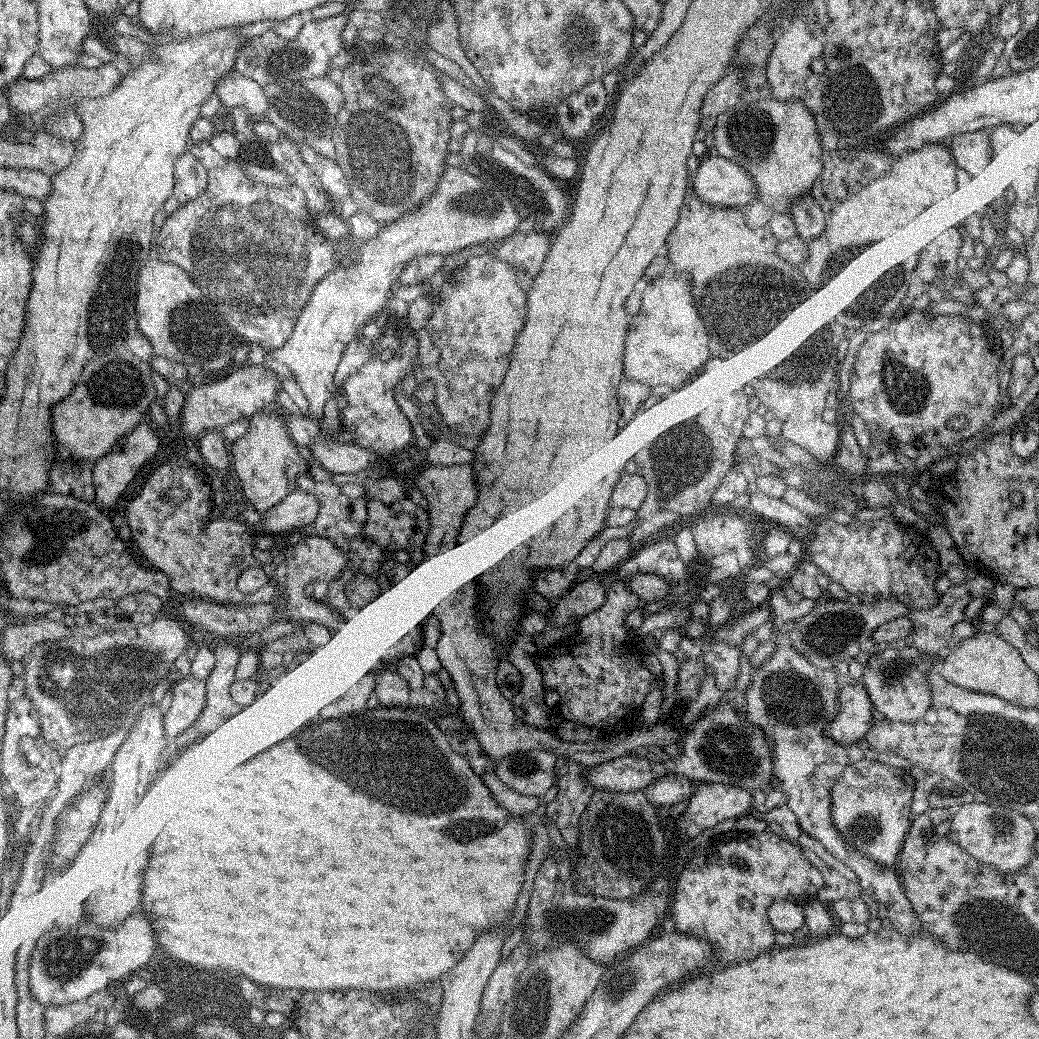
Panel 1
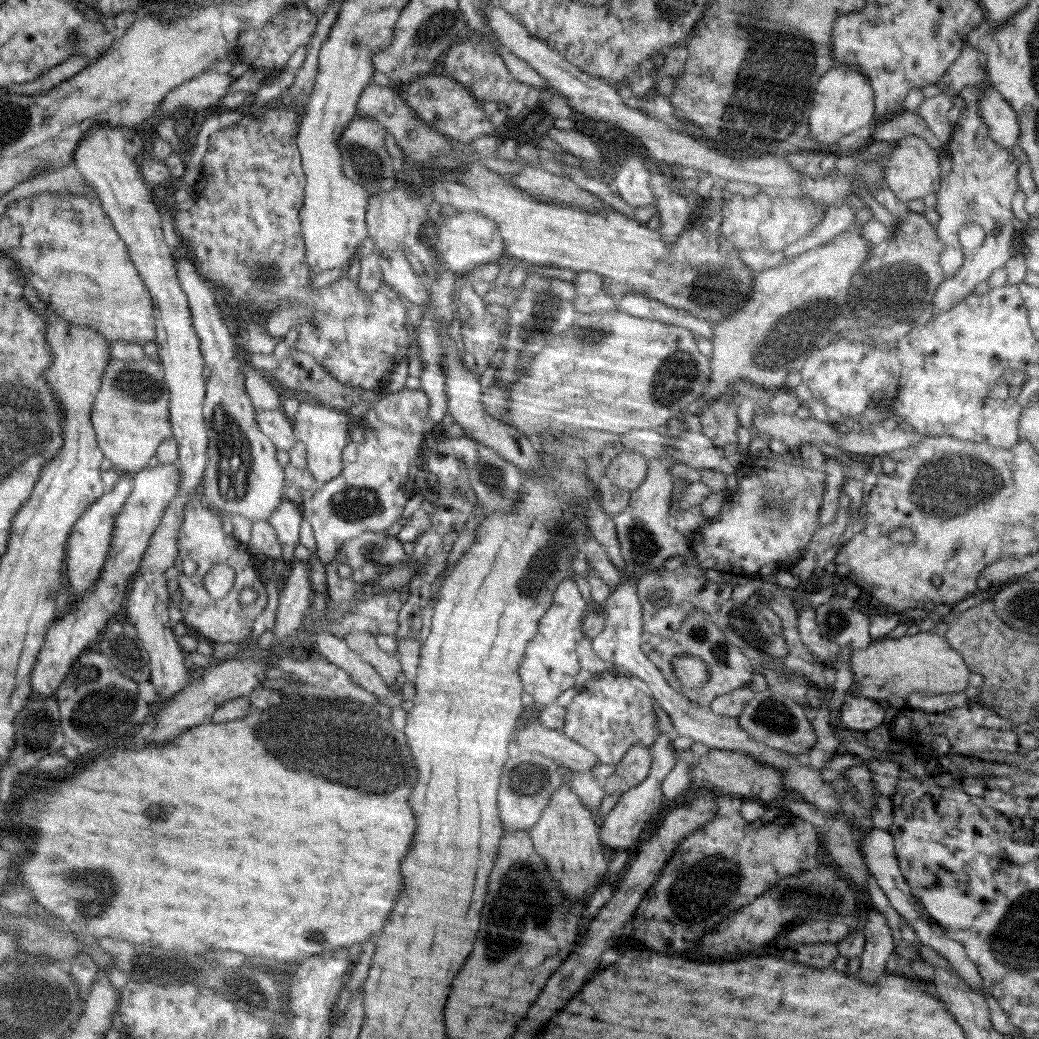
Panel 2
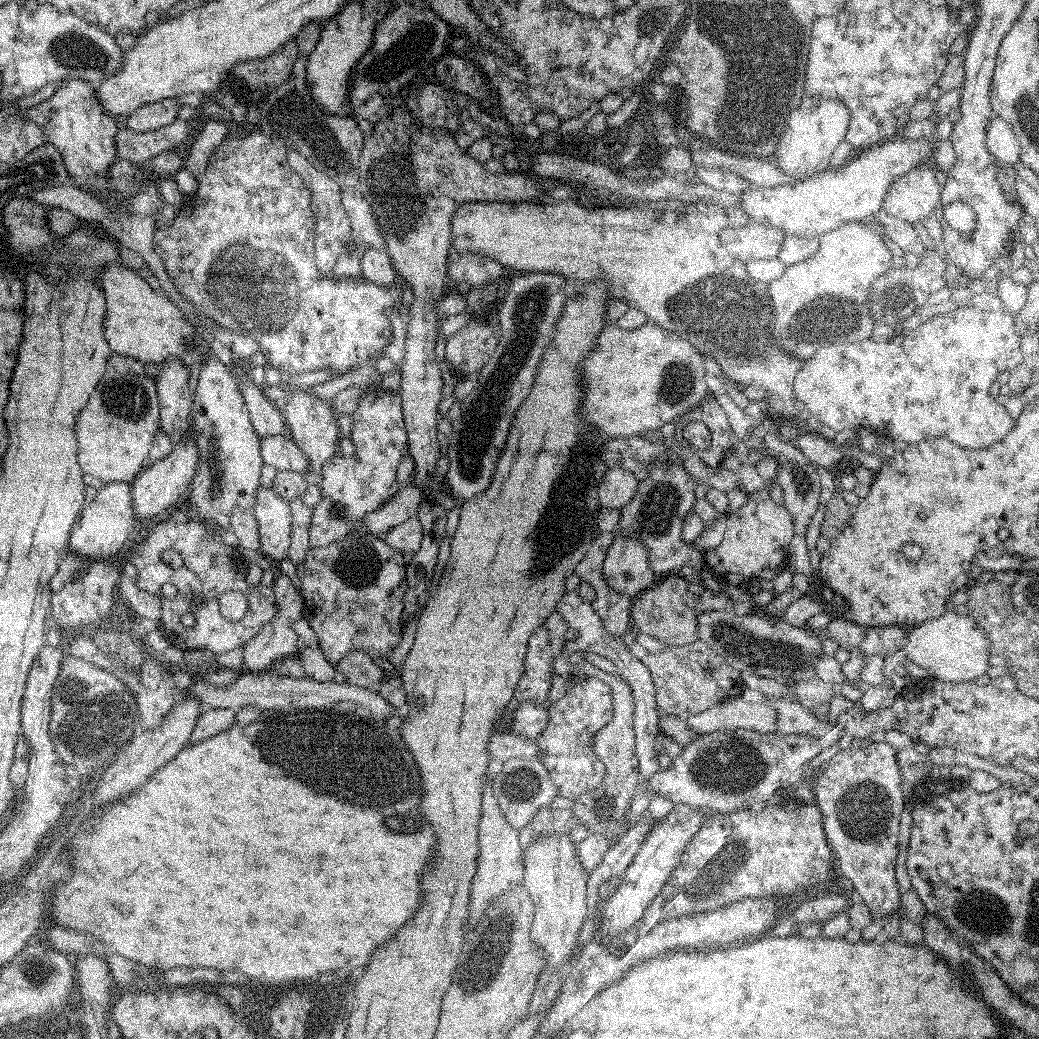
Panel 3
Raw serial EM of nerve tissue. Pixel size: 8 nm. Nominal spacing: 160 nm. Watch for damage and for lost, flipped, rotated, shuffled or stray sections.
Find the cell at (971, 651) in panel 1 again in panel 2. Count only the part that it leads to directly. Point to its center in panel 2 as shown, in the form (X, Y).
(923, 664)

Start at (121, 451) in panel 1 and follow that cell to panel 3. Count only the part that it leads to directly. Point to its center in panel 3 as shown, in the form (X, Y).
(106, 525)

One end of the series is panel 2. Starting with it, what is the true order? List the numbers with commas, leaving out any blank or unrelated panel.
2, 3, 1

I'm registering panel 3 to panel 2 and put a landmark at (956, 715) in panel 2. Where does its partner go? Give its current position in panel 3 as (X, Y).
(966, 702)

